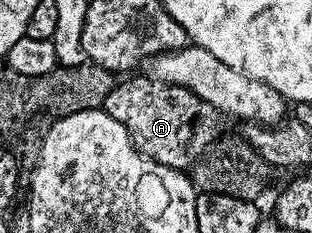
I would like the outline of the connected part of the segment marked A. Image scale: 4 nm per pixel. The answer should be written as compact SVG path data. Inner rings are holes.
M150 75L142 76L131 77L128 81L116 80L113 91L109 91L109 95L105 95L103 109L110 117L117 119L117 123L121 123L121 127L125 127L131 144L135 146L137 151L141 151L149 159L170 169L190 170L201 154L214 141L220 140L219 120L221 120L221 114L219 110L214 109L209 103L205 103L205 99L201 99L196 93L185 87L165 83Z

